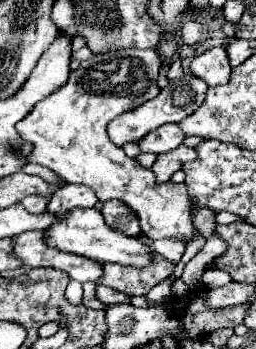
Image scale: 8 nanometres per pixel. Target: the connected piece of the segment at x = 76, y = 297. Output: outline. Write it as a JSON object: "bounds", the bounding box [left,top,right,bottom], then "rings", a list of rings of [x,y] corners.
{"bounds":[66,280,83,306],"rings":[[[70,280],[66,287],[66,298],[74,306],[82,304],[83,287],[80,282]]]}

